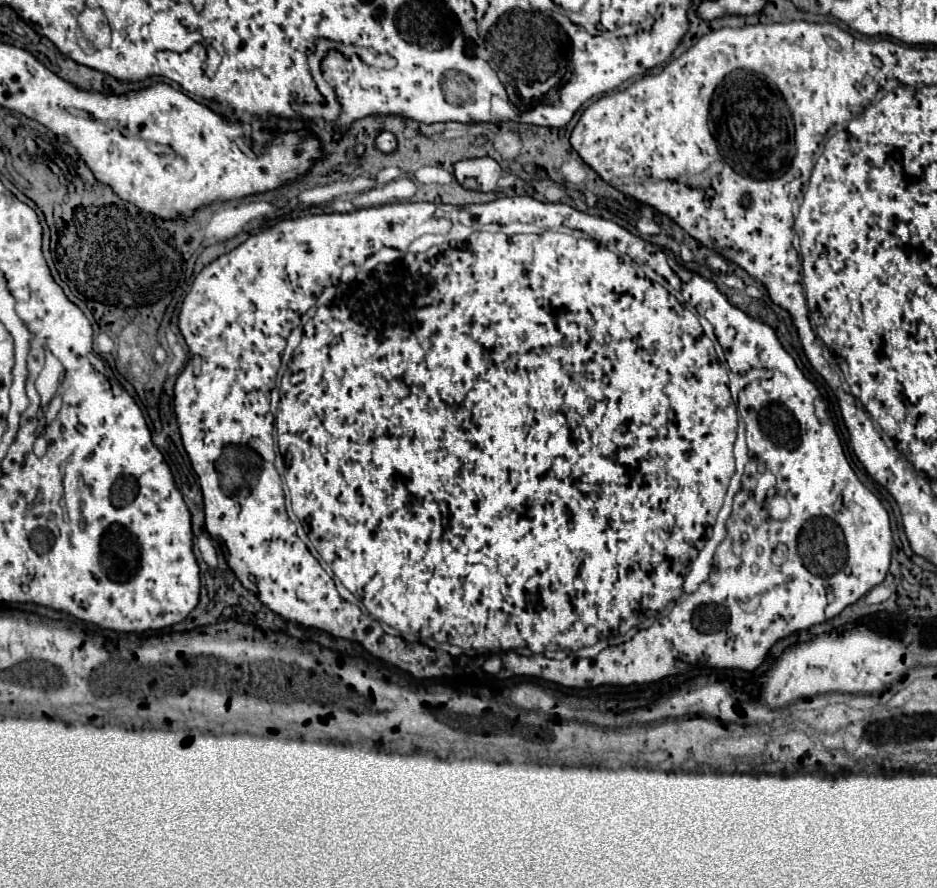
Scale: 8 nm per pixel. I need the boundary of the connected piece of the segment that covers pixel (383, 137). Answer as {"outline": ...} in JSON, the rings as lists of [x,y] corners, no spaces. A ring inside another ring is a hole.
{"outline":[[[381,131],[377,137],[375,137],[375,147],[381,151],[381,153],[391,153],[395,151],[397,147],[397,139],[395,135],[391,135],[391,131]]]}

